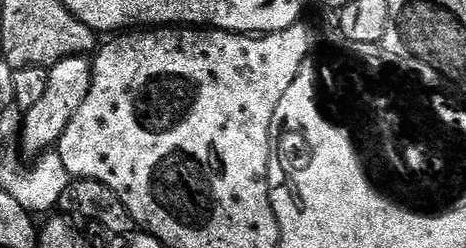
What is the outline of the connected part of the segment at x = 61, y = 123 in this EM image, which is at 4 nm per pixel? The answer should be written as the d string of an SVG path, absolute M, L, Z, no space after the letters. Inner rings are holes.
M72 56L62 59L49 67L45 95L33 108L25 111L22 118L22 148L30 155L37 157L53 149L73 119L74 112L82 106L92 83L92 62L86 56Z

